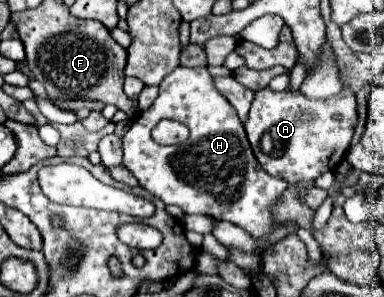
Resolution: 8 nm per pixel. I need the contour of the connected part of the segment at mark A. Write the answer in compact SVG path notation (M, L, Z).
M346 84L340 94L326 100L312 100L292 88L282 92L262 88L252 102L244 128L262 168L270 176L280 176L294 184L300 180L316 180L342 164L350 148L356 118L356 96Z

